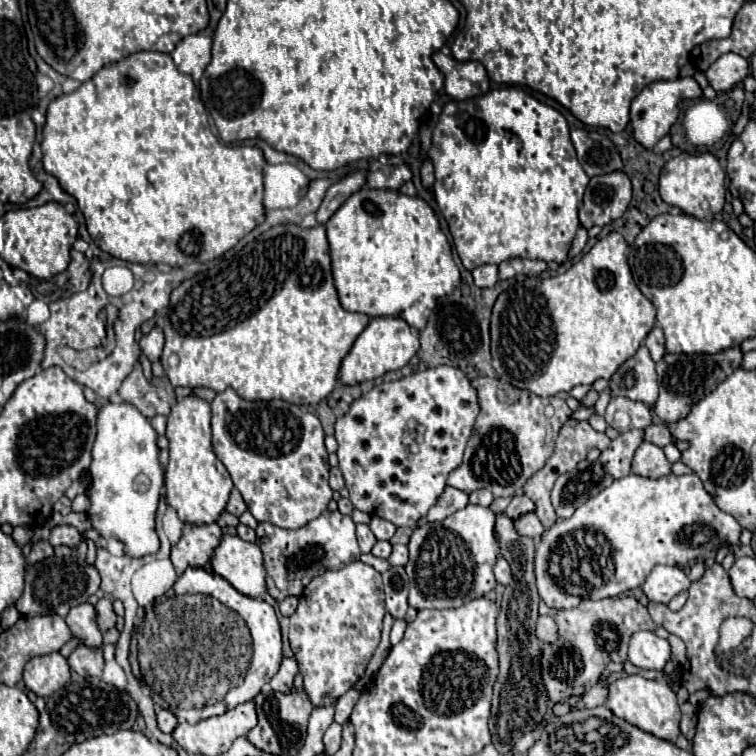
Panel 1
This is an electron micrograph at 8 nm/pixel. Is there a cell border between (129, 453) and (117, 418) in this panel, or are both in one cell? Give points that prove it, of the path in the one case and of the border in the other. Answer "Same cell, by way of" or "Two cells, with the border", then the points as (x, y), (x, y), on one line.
Same cell, by way of (126, 436)

